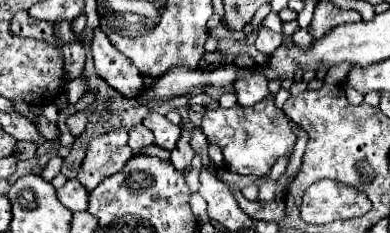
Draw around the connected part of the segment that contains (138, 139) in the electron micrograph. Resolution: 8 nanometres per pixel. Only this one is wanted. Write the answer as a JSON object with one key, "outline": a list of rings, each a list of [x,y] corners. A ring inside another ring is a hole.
{"outline":[[[144,124],[134,126],[128,134],[130,134],[128,144],[130,144],[130,148],[134,150],[134,154],[138,154],[138,150],[140,150],[140,148],[144,148],[144,146],[154,144],[154,140],[152,140],[152,132],[150,132]]]}

